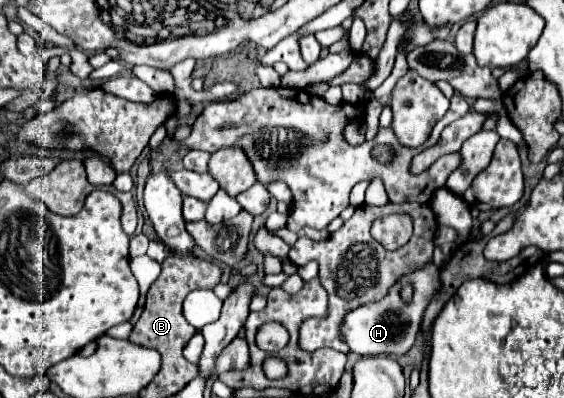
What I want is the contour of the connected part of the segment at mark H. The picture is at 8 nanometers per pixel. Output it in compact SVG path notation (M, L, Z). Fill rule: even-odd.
M430 262L422 270L414 270L406 276L402 276L396 282L396 286L390 288L390 292L384 300L364 304L364 306L348 312L344 326L342 326L342 334L344 334L344 340L348 342L350 350L356 354L362 354L362 356L366 356L366 354L392 354L392 356L406 354L416 340L416 332L422 322L422 312L438 288L440 288L438 286L438 266L434 266ZM408 282L414 286L414 298L410 304L404 304L400 300L398 292Z

